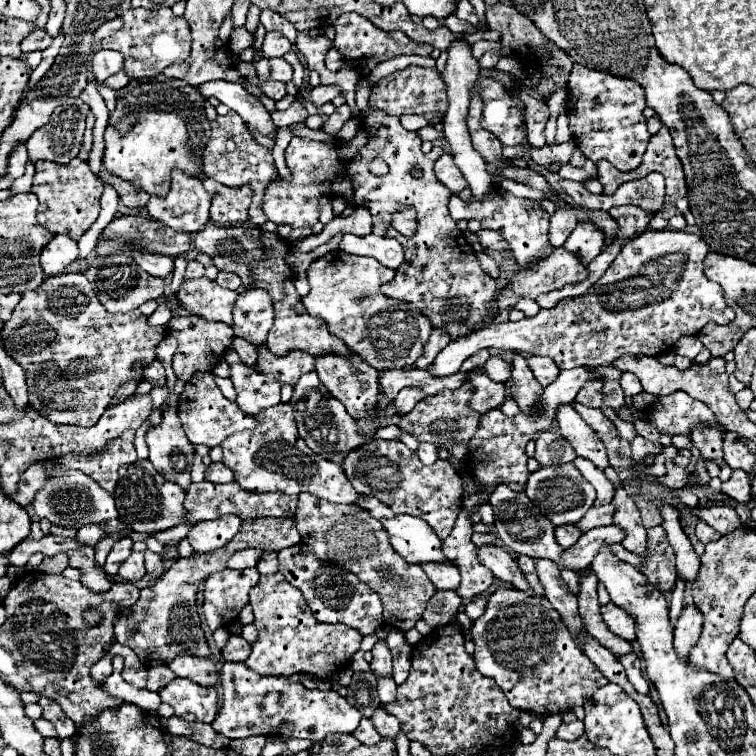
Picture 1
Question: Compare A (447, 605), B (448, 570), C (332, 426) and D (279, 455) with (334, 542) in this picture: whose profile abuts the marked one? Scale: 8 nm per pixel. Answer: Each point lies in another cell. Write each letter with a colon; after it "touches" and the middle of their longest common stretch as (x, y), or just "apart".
A: touches (427, 602)
B: touches (429, 578)
C: apart
D: touches (324, 499)

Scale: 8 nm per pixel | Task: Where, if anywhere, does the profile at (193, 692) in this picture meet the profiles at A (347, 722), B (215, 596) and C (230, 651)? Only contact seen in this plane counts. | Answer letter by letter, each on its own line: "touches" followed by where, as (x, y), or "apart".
A: touches (217, 708)
B: apart
C: apart

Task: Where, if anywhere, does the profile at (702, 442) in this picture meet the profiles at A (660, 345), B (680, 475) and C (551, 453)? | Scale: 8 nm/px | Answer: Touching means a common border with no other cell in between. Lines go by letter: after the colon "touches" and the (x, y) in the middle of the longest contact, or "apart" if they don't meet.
A: apart
B: apart
C: apart

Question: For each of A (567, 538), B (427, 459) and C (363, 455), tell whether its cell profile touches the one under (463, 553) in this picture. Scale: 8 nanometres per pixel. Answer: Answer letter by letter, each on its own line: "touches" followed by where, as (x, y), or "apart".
A: apart
B: apart
C: touches (453, 526)

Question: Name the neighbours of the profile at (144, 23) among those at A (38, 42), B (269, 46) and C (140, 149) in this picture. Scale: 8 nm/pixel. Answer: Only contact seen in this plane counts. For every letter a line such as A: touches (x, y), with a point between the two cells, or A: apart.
A: apart
B: apart
C: touches (142, 78)

